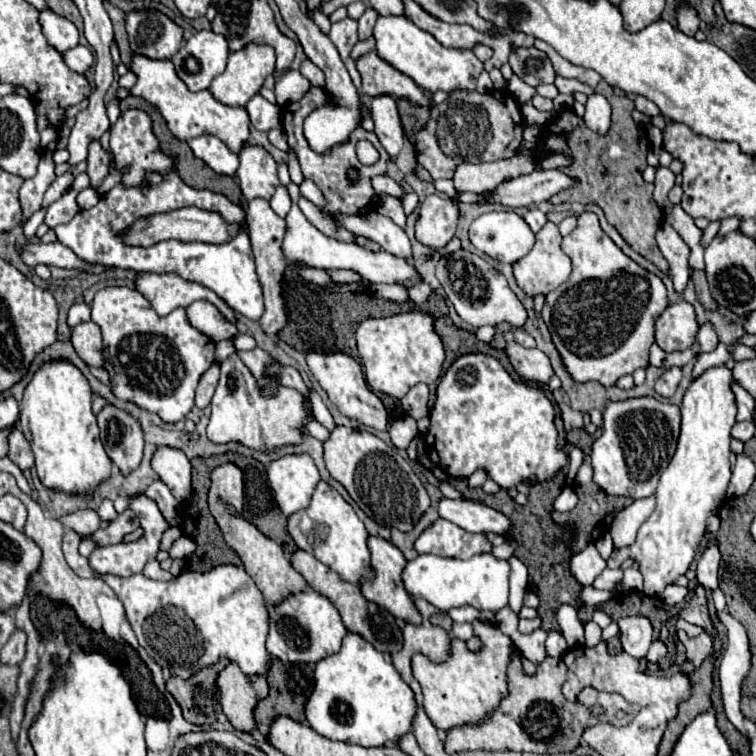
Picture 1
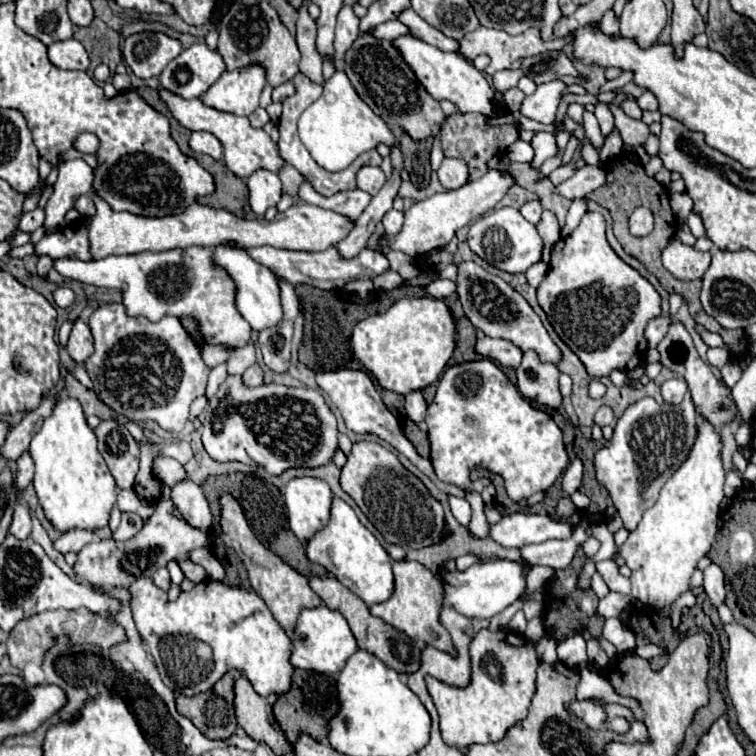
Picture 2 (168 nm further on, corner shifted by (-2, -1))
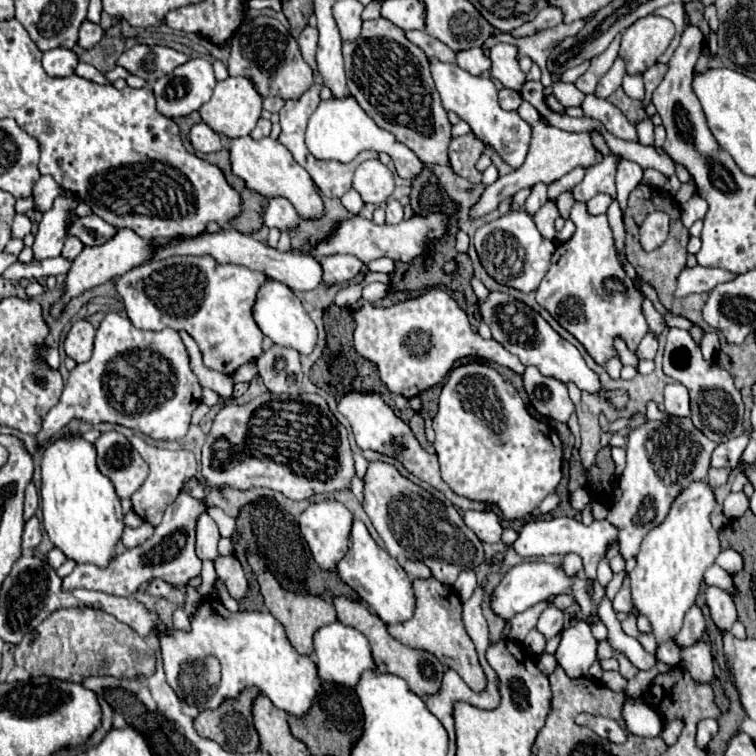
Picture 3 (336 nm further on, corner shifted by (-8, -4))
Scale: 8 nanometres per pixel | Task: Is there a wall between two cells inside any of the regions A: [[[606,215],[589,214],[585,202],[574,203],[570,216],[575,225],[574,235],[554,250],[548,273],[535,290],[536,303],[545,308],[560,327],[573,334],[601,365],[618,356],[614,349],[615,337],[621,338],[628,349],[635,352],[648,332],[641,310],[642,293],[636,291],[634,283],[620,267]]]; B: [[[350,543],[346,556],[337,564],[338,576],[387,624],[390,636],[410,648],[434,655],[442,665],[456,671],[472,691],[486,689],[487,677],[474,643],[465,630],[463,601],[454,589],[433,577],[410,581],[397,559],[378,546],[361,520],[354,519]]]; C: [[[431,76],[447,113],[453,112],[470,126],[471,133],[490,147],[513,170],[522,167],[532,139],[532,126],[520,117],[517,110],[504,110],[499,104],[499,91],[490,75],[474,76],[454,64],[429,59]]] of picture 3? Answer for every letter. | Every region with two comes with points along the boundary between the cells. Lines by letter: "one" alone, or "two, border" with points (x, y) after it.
A: one
B: two, border (413, 581), (412, 586), (415, 596), (413, 614), (405, 621), (387, 626)
C: one

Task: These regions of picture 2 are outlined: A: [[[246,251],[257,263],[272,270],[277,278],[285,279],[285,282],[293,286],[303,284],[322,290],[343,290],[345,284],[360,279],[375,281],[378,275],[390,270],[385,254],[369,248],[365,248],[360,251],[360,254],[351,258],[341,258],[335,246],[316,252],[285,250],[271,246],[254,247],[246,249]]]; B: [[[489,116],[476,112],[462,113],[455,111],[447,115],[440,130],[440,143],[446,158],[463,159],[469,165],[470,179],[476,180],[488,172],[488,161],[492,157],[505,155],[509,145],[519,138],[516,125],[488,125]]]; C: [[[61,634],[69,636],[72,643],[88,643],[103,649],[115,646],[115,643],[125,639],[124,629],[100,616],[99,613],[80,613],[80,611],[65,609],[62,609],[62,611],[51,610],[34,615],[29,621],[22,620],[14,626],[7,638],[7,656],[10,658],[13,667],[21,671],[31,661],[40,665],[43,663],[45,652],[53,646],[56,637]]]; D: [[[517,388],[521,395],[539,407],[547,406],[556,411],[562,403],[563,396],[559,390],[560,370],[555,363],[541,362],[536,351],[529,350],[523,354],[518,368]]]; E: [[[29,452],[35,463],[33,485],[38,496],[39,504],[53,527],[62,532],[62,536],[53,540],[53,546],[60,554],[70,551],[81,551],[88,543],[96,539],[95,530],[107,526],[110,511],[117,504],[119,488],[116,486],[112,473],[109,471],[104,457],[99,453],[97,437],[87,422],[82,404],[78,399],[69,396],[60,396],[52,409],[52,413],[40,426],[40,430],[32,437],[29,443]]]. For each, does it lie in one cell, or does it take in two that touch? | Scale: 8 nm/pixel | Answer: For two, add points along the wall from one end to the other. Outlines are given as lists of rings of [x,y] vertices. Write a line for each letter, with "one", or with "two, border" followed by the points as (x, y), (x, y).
A: one
B: one
C: one
D: one
E: two, border (93, 531), (80, 528), (62, 532)

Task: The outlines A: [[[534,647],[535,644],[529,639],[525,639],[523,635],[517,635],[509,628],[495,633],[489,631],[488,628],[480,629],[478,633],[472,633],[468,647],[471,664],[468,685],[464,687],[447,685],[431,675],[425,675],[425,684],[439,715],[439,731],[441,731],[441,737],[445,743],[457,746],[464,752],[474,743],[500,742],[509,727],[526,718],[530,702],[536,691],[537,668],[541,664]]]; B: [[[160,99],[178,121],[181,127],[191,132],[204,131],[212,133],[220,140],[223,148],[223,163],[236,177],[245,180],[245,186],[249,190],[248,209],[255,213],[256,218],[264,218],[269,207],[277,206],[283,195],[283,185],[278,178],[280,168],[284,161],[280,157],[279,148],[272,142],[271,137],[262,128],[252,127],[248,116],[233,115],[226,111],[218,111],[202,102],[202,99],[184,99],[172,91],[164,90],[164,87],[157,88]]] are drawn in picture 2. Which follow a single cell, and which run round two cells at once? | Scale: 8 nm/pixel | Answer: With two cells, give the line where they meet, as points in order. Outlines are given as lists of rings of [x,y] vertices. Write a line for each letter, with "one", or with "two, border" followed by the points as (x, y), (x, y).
A: one
B: two, border (276, 173), (261, 167), (254, 170), (244, 179)

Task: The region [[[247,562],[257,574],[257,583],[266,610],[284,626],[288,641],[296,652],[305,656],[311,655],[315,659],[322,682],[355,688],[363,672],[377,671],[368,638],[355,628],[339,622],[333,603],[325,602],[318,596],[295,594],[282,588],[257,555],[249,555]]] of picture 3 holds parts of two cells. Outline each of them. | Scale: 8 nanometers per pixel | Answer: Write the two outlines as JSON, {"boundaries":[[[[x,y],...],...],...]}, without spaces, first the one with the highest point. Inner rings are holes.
{"boundaries":[[[[249,555],[247,562],[253,572],[257,574],[257,583],[259,583],[259,591],[263,596],[265,608],[267,611],[284,626],[284,631],[288,637],[288,641],[299,654],[308,656],[313,655],[313,636],[317,630],[323,628],[327,624],[338,621],[338,615],[333,603],[325,602],[323,598],[318,596],[295,594],[280,586],[277,579],[265,568],[263,560],[257,555]]],[[[336,621],[317,630],[313,636],[313,647],[312,657],[316,661],[318,676],[322,682],[355,688],[363,672],[377,671],[368,638],[362,632],[342,622]]]]}

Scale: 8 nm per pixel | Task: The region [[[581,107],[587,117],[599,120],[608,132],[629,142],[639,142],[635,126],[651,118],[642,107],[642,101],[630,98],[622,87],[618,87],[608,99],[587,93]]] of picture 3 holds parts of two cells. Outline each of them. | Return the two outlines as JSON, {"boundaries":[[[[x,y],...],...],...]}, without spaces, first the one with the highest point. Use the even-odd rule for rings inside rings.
{"boundaries":[[[[618,87],[616,92],[609,96],[607,100],[620,109],[633,126],[651,118],[651,116],[648,116],[646,109],[642,107],[642,101],[630,98],[630,96],[622,90],[622,87]]],[[[587,93],[581,104],[587,117],[595,118],[604,124],[608,132],[629,142],[639,142],[635,126],[630,124],[623,112],[607,99],[600,99],[595,93]]]]}

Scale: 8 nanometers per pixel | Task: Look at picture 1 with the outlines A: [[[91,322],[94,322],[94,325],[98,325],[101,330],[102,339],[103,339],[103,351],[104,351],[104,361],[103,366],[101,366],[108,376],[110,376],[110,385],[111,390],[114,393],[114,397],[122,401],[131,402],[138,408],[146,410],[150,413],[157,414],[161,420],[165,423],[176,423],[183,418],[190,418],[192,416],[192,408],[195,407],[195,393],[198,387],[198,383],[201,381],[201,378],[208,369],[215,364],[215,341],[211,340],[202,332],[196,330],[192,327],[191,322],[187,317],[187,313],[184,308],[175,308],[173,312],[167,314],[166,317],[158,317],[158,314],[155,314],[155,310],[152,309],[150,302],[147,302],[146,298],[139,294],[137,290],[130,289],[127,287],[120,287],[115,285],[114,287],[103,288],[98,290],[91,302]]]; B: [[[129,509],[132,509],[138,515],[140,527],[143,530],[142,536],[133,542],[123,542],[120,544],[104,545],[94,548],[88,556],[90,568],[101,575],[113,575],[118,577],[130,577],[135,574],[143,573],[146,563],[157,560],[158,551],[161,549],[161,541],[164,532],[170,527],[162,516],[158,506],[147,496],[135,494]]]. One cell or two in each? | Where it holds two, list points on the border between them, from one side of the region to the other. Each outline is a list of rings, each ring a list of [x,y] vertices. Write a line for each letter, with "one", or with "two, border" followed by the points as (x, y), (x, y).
A: one
B: one

